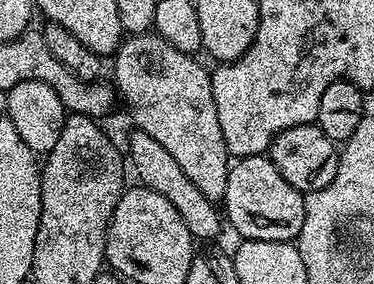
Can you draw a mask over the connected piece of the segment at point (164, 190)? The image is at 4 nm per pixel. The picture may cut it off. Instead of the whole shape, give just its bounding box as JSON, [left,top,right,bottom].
[127,129,223,240]

